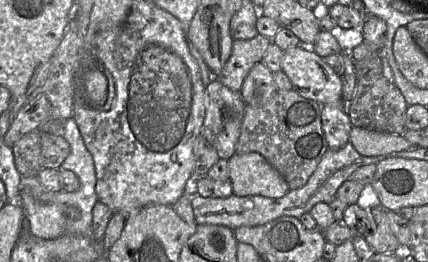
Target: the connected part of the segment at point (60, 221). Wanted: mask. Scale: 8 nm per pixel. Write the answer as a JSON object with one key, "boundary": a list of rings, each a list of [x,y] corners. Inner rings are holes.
{"boundary":[[[21,189],[19,195],[32,236],[54,240],[65,234],[67,218],[61,206],[40,202],[27,189]]]}

